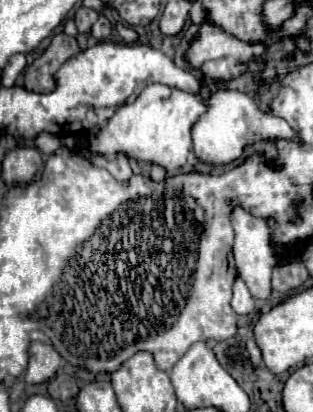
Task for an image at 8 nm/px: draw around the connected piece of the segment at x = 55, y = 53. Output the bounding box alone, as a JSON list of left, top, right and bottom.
[24,43,80,93]

